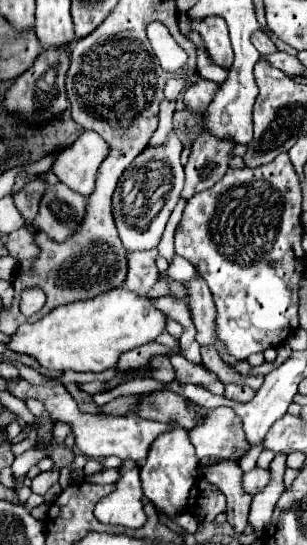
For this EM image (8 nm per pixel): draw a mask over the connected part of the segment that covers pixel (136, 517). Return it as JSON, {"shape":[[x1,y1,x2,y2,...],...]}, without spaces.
{"shape":[[125,460,121,470,121,478,115,484,115,492,103,498,95,506,95,518,103,524,125,526,125,528,139,528,145,524,145,512,141,506,141,480,139,468,133,460]]}

